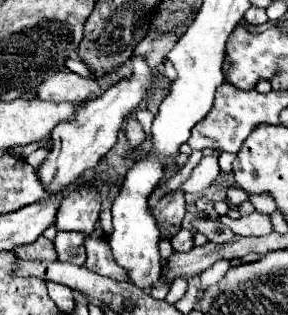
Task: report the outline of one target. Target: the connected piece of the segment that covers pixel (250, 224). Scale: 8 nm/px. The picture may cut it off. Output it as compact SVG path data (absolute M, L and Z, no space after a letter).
M254 212L250 216L242 216L238 220L232 220L224 214L224 216L218 216L218 220L222 224L226 224L238 236L266 236L272 232L270 218L264 214L258 214L258 212Z

